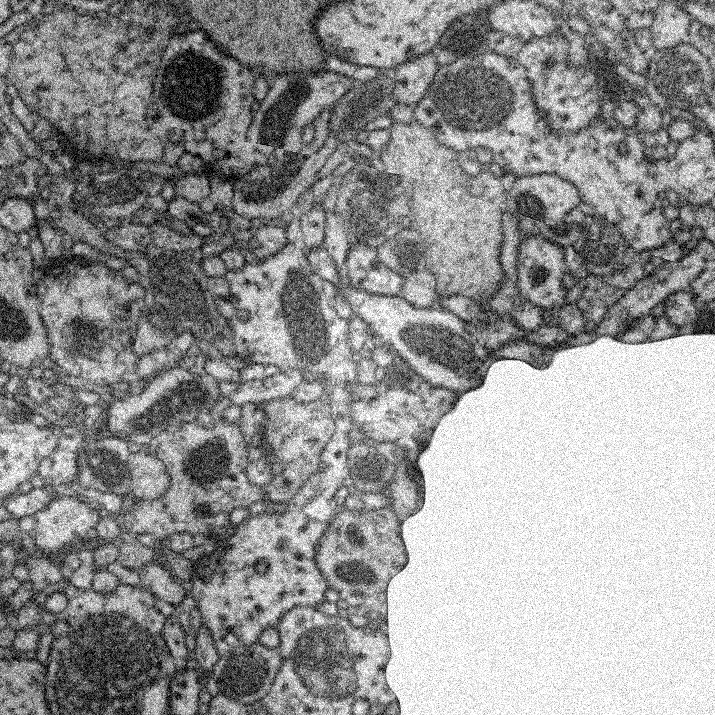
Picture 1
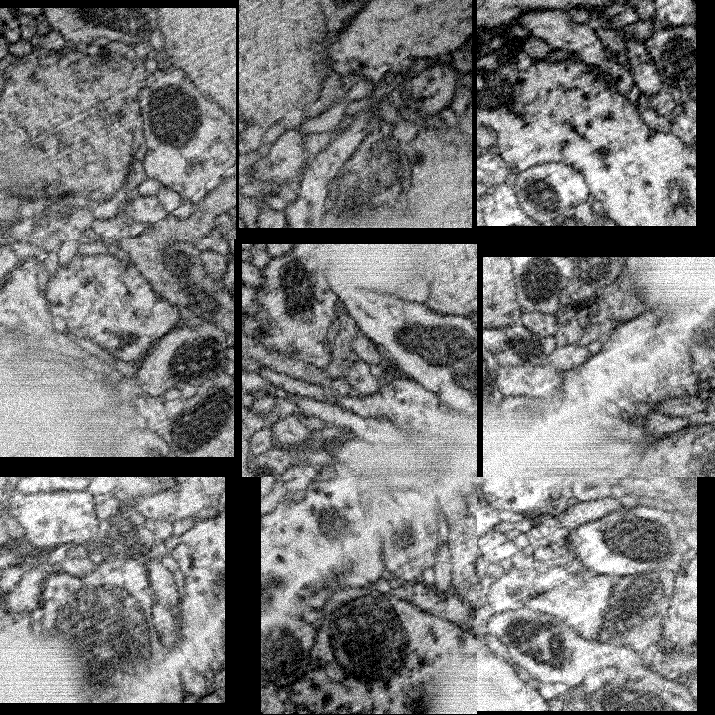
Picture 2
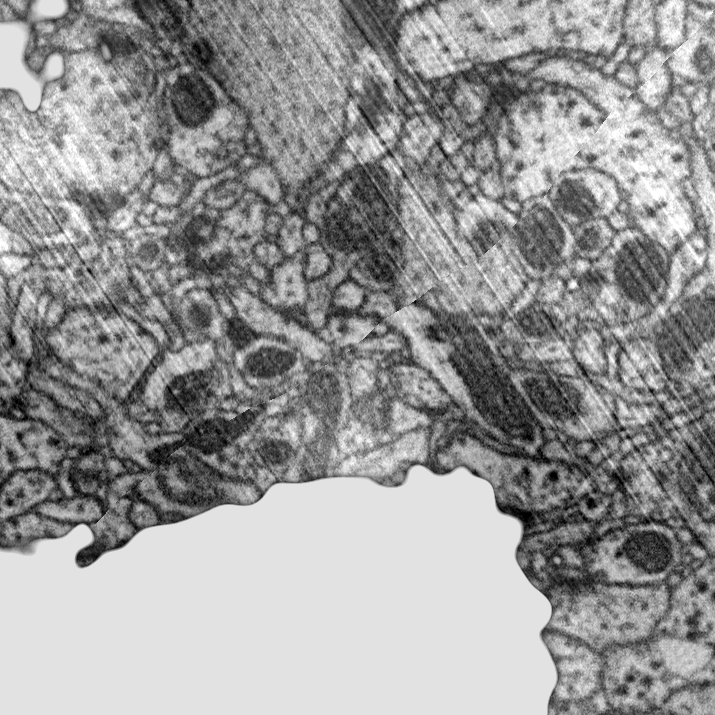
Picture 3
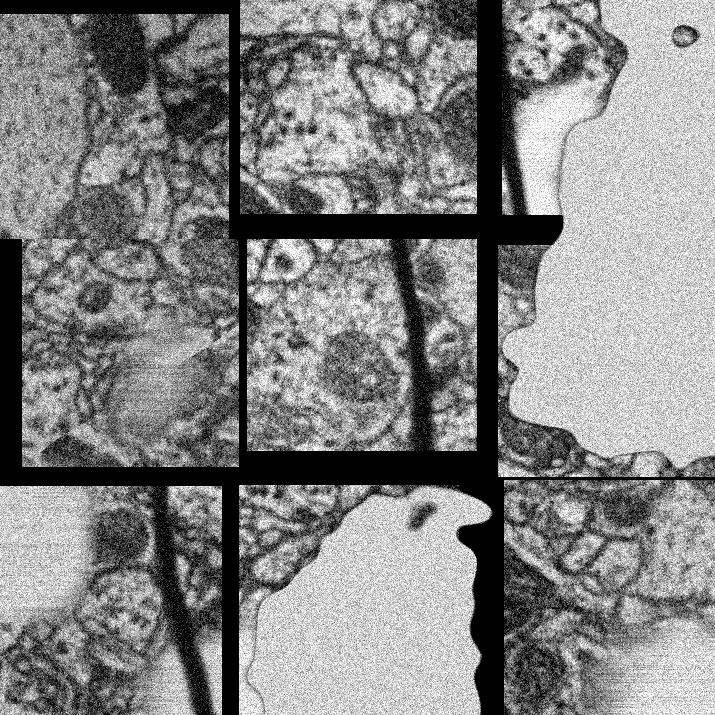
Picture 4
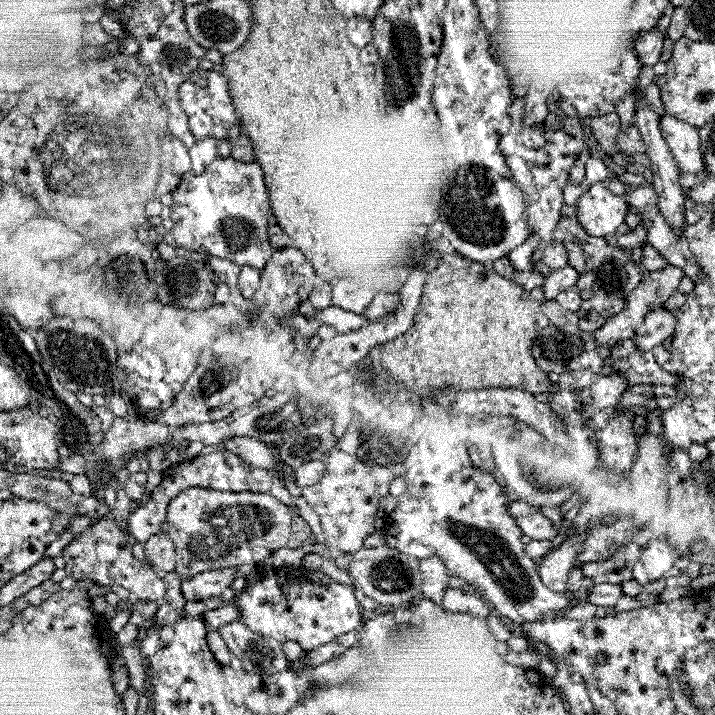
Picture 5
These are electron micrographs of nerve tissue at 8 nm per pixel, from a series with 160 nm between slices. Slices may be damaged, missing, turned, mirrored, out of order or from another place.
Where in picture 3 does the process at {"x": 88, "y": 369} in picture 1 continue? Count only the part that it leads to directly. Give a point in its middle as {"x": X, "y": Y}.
{"x": 100, "y": 343}

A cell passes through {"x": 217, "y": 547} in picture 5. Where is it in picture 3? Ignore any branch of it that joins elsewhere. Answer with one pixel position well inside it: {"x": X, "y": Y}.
{"x": 172, "y": 480}

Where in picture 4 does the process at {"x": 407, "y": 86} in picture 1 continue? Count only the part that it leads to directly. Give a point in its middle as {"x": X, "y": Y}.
{"x": 151, "y": 237}

